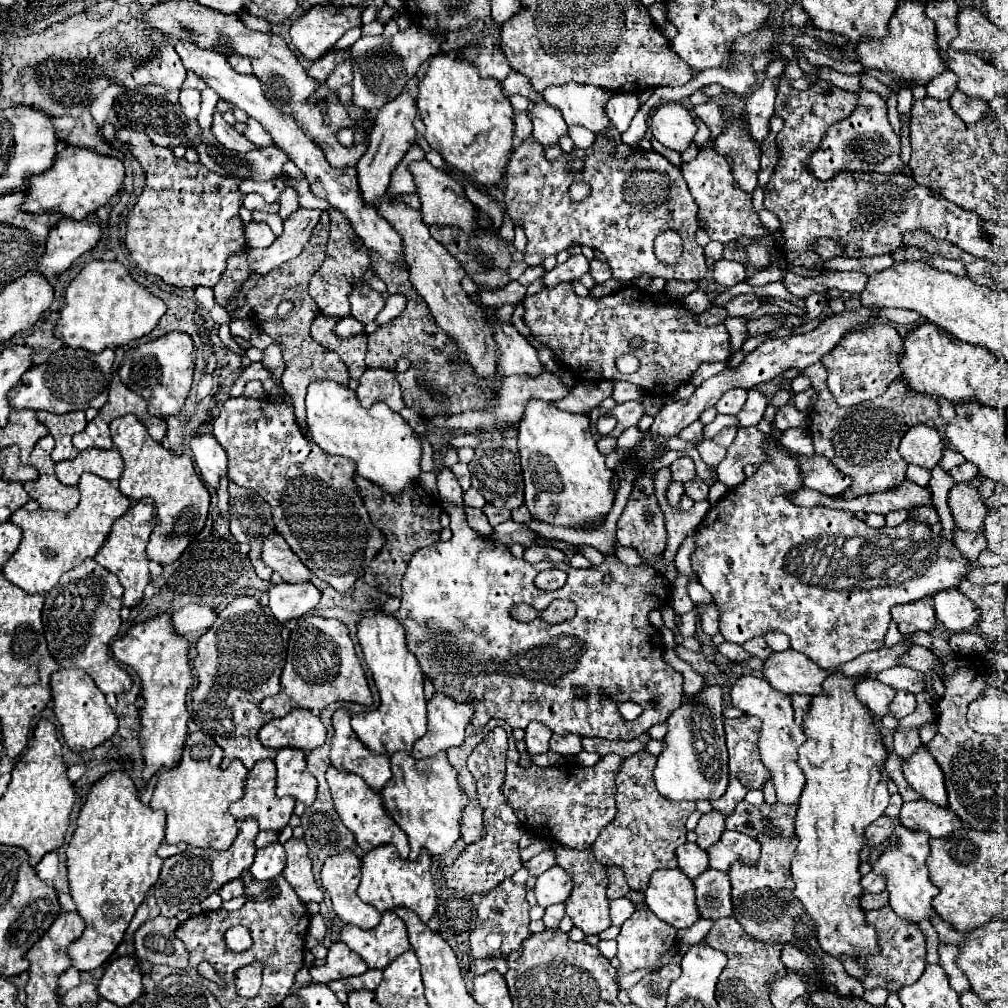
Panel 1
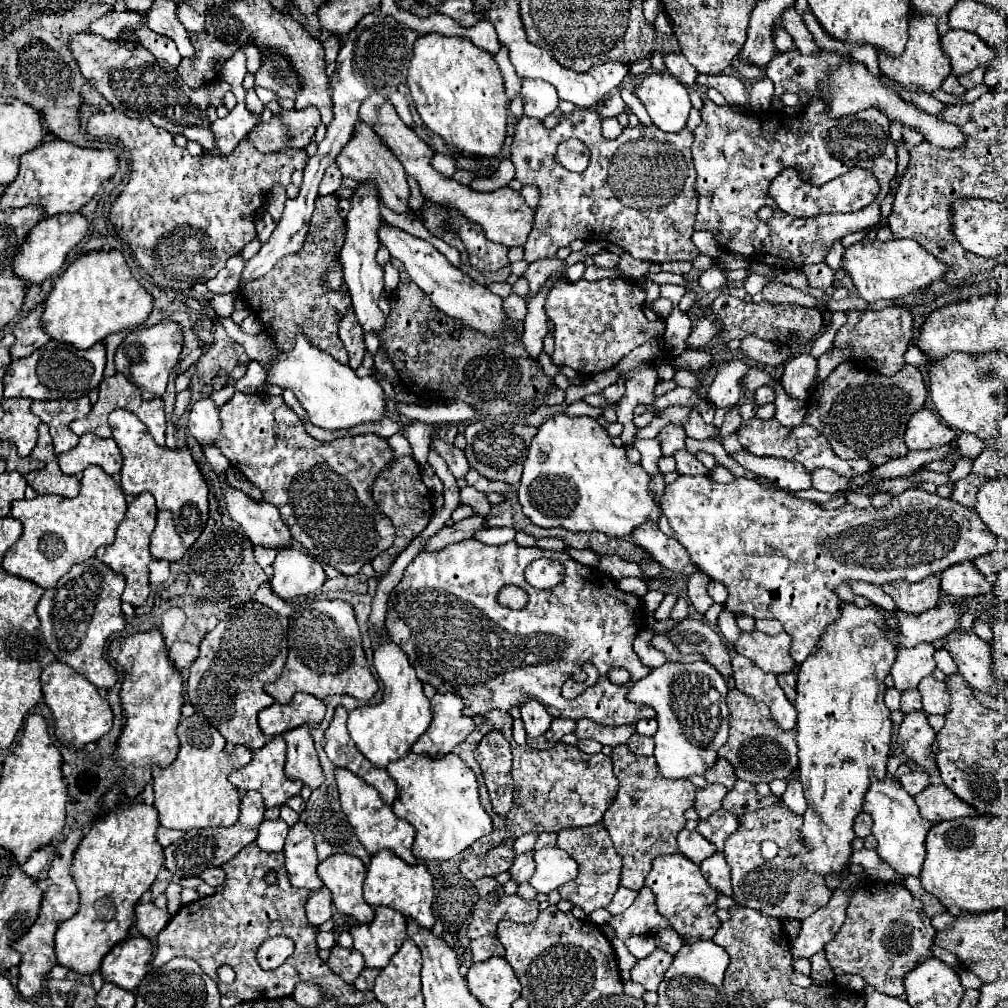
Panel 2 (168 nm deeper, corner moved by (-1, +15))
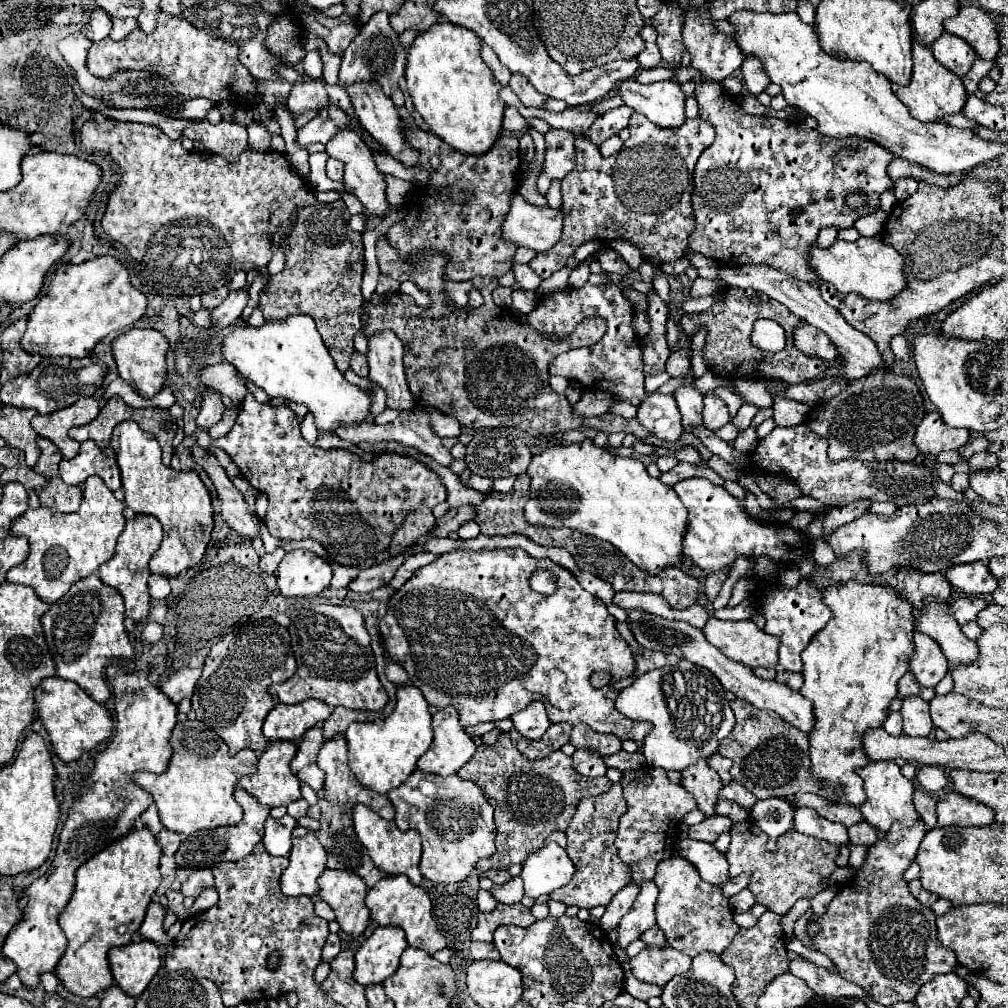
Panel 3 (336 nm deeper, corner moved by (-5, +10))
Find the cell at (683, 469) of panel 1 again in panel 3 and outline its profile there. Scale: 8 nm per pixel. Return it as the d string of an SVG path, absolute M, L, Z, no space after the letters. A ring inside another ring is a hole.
M658 391L650 393L640 403L636 419L658 439L678 441L682 435L682 417L678 413L674 395L662 395Z

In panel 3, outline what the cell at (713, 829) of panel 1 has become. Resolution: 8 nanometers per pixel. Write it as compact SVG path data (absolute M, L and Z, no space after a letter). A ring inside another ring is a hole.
M698 759L694 765L682 771L680 785L694 795L698 809L702 809L706 817L714 815L714 805L718 799L718 791L722 789L722 781L704 759Z

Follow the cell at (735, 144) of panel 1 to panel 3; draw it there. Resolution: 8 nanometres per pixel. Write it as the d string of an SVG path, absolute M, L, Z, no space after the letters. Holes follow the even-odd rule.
M682 65L680 69L676 69L676 71L674 71L674 79L682 85L682 83L684 83L684 81L688 81L688 79L692 79L692 81L696 81L696 83L698 83L698 81L702 81L704 77L702 77L702 75L692 67L692 65L690 65L690 67L684 67L684 65Z

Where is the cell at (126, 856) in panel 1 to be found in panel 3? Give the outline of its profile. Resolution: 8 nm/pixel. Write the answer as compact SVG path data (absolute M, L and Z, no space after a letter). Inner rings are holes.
M144 827L144 829L134 829L134 833L128 833L126 837L122 837L122 841L116 841L114 845L106 847L102 853L94 855L88 863L84 863L76 871L74 893L58 919L60 929L68 937L68 949L58 961L54 971L54 975L62 981L68 993L90 999L114 983L114 977L108 967L108 951L118 945L128 945L132 941L132 935L140 929L150 897L162 881L162 875L158 869L160 857L162 857L162 849L156 837L150 833L150 829Z

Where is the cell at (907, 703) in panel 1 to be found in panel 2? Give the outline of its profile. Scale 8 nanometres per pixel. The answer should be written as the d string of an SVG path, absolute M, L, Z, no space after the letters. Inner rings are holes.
M918 644L914 648L904 648L902 652L898 652L896 662L890 670L898 692L916 688L924 676L932 674L932 670L936 668L934 652L936 650L930 644Z

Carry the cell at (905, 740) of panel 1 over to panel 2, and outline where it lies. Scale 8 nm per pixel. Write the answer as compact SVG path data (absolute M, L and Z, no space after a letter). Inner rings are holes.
M918 690L902 692L900 712L902 712L902 714L910 714L910 712L916 712L916 710L922 710L922 704L920 704L920 694L918 694Z

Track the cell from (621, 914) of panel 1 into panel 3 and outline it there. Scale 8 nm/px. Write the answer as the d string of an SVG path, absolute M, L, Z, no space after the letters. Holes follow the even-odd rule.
M628 883L624 889L620 889L616 893L616 897L608 903L606 913L600 919L602 921L602 929L604 931L616 929L618 923L620 923L620 919L630 911L630 907L636 901L636 897L638 897L638 885L636 883Z

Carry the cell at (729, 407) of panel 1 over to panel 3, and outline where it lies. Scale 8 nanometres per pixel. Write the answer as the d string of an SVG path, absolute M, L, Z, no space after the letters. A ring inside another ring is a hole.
M708 391L704 395L704 409L702 409L702 423L704 423L704 427L710 429L710 431L718 431L728 421L730 421L730 415L728 415L726 403L718 395Z

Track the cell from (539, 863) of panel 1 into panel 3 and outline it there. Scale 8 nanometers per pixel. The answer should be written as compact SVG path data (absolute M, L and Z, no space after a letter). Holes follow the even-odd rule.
M514 877L510 883L506 885L494 885L490 889L492 897L498 901L498 903L504 903L504 905L514 905L518 903L522 897L524 897L524 885L522 885L522 879L520 877Z

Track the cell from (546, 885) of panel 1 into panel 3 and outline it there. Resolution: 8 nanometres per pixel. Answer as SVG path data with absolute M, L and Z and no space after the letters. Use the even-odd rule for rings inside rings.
M550 841L526 857L520 877L524 881L526 895L536 899L570 883L574 871L574 863L568 853L558 843Z

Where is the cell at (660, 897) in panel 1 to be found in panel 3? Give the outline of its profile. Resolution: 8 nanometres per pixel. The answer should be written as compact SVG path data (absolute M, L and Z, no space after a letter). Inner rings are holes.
M674 855L658 863L654 883L660 891L656 901L656 923L664 931L670 947L696 957L702 951L720 955L732 943L740 927L734 923L728 897L722 893L722 887L714 887L702 881L690 861Z

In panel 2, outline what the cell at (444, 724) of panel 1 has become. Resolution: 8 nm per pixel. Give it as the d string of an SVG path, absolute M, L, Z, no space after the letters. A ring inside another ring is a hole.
M436 694L430 706L432 724L416 740L412 752L444 756L474 730L474 722L470 716L464 716L464 702L456 694Z

